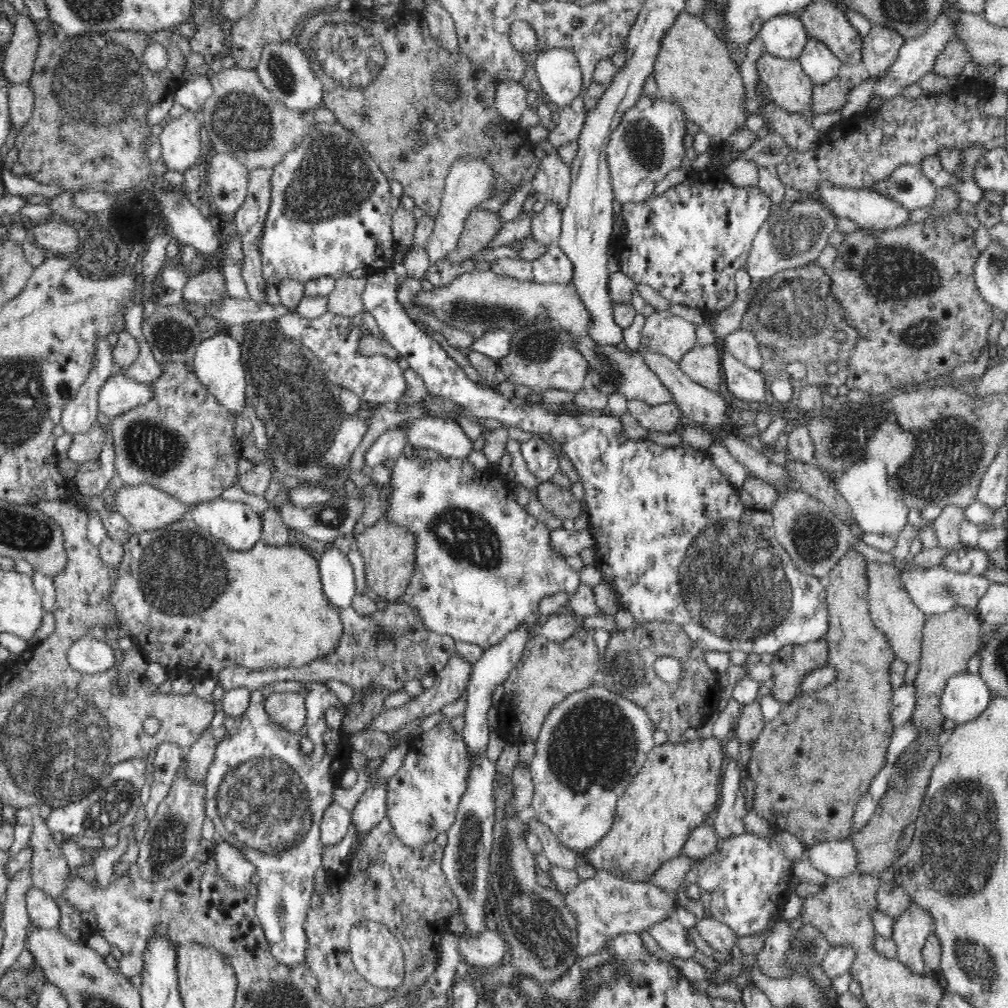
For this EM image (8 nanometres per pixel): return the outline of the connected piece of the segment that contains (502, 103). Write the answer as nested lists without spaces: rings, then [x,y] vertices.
[[[508,79],[497,83],[495,88],[495,107],[497,114],[518,123],[524,110],[527,108],[526,104],[527,90],[516,80]]]

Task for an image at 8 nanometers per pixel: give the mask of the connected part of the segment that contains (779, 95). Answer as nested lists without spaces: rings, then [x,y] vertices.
[[[762,52],[756,65],[759,78],[770,91],[773,102],[782,110],[799,112],[812,119],[812,84],[798,59],[776,57]]]

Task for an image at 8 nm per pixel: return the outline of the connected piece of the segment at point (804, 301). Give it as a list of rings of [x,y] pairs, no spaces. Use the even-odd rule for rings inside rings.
[[[812,262],[806,268],[776,272],[774,276],[762,278],[758,282],[760,288],[756,294],[752,294],[754,298],[742,316],[740,328],[752,331],[756,337],[760,356],[763,356],[763,368],[759,371],[766,384],[770,387],[778,378],[789,381],[796,390],[802,385],[821,388],[834,385],[838,388],[845,384],[848,363],[859,343],[859,333],[848,321],[846,309],[834,293],[828,270],[824,270],[818,262]],[[790,361],[799,361],[806,368],[802,382],[786,373],[785,365]],[[828,362],[837,364],[835,375],[828,373]]]

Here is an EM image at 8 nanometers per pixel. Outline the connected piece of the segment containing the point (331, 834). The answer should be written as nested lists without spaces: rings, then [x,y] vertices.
[[[331,803],[322,816],[320,822],[321,841],[323,846],[330,848],[333,844],[340,842],[348,828],[350,828],[351,812],[346,808],[338,805],[338,803]]]

